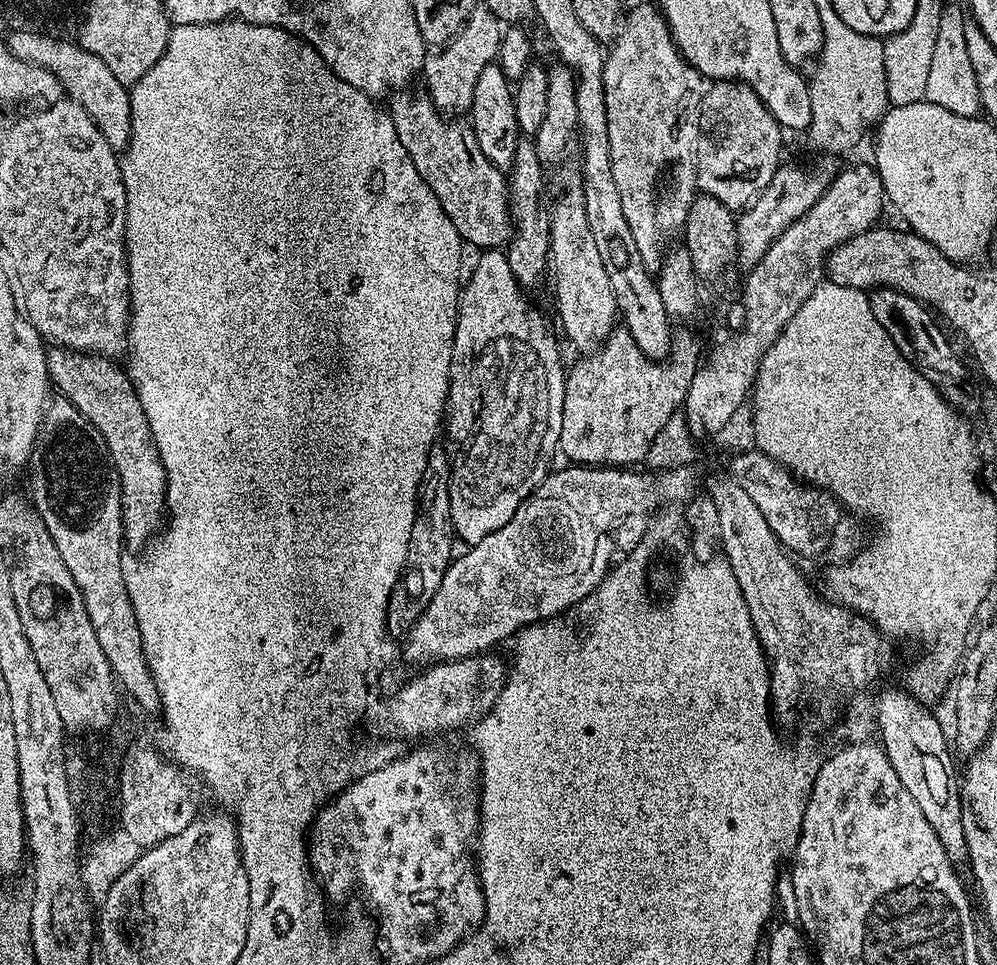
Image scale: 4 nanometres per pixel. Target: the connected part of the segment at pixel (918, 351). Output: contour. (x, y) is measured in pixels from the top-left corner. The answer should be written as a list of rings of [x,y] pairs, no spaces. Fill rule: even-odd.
[[[873,288],[870,299],[874,318],[880,323],[882,330],[890,334],[894,346],[898,346],[898,350],[911,362],[913,368],[921,372],[939,390],[945,400],[956,406],[966,403],[968,392],[964,389],[964,383],[968,380],[968,372],[964,369],[959,354],[952,349],[952,344],[948,341],[949,333],[941,327],[937,317],[919,300],[899,292],[896,288]]]

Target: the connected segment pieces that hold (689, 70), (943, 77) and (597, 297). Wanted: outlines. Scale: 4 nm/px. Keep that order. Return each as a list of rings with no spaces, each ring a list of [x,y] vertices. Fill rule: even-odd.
[[[640,4],[629,16],[627,13],[615,33],[612,46],[604,57],[602,74],[606,126],[609,127],[610,166],[622,200],[622,216],[629,227],[631,247],[638,259],[652,270],[666,255],[664,243],[683,229],[690,206],[698,195],[696,143],[700,133],[700,107],[706,91],[706,80],[676,49],[667,22],[653,5],[651,8],[648,4]]]
[[[951,2],[945,3],[938,18],[938,38],[934,41],[934,54],[930,58],[930,74],[926,77],[924,99],[954,114],[976,116],[981,111],[978,81],[970,64],[969,51],[966,50],[966,12],[961,8]]]
[[[579,183],[570,185],[557,198],[556,205],[551,205],[550,219],[550,278],[552,276],[556,283],[556,312],[560,315],[560,324],[569,342],[580,348],[588,348],[584,350],[592,350],[612,331],[618,309],[602,255],[587,225],[583,190]]]

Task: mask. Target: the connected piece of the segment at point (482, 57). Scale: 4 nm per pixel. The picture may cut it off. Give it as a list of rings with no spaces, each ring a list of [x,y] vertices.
[[[477,6],[452,41],[435,54],[425,55],[422,77],[428,83],[426,92],[431,96],[433,106],[441,113],[464,114],[471,109],[478,74],[482,74],[482,70],[486,70],[486,66],[497,59],[501,35],[500,19],[489,8]]]

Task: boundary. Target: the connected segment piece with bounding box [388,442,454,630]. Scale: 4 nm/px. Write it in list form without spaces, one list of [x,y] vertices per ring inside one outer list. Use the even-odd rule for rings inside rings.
[[[443,443],[433,444],[428,451],[427,475],[432,476],[432,489],[428,492],[428,513],[425,516],[415,517],[410,530],[410,546],[408,548],[408,563],[406,572],[406,584],[408,580],[408,592],[397,590],[393,592],[388,601],[389,625],[405,624],[405,629],[411,629],[416,620],[423,614],[424,609],[431,600],[431,596],[438,590],[442,583],[443,575],[446,574],[449,564],[454,559],[452,552],[452,522],[448,519],[450,506],[448,505],[448,485],[450,483],[450,469],[446,459],[446,448]]]

